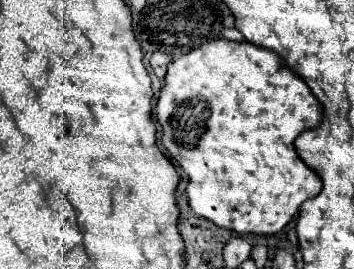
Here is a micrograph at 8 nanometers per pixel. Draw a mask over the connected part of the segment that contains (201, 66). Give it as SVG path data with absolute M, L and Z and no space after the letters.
M216 39L216 41L210 41L210 43L204 43L196 49L192 49L190 53L186 55L180 55L178 59L174 59L170 65L168 65L168 73L166 73L166 79L164 79L164 87L160 91L160 97L158 97L158 103L156 103L156 119L158 123L162 125L162 145L168 149L168 153L172 157L176 157L176 161L180 163L180 167L184 169L184 173L190 177L190 183L188 183L188 189L186 189L186 195L188 195L188 201L190 201L190 207L192 211L198 215L198 217L204 217L208 221L212 221L214 225L218 227L224 227L224 229L234 229L236 233L252 233L252 235L274 235L278 233L280 229L284 229L290 219L298 213L300 205L310 199L310 197L316 197L322 189L322 181L320 177L316 177L314 171L310 171L302 159L298 159L296 151L294 151L294 139L304 131L304 129L312 129L320 123L322 119L322 107L320 107L320 101L316 101L316 97L312 95L312 91L308 89L308 85L292 71L288 69L286 61L276 55L274 51L268 51L268 49L262 49L262 47L256 47L248 41L228 41L228 39Z

